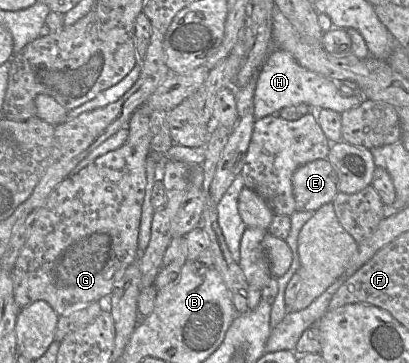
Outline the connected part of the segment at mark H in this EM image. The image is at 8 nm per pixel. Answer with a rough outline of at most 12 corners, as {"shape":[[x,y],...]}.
{"shape":[[287,51],[269,52],[257,72],[257,119],[285,107],[342,113],[364,95],[303,68]]}

